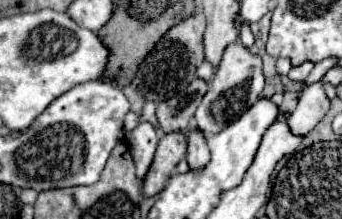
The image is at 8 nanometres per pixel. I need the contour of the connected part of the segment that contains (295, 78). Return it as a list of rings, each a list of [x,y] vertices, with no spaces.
[[[304,63],[304,67],[292,67],[290,73],[288,73],[290,81],[292,81],[292,83],[300,83],[300,81],[304,81],[304,79],[308,77],[308,73],[312,71],[312,67],[314,67],[314,63]]]

